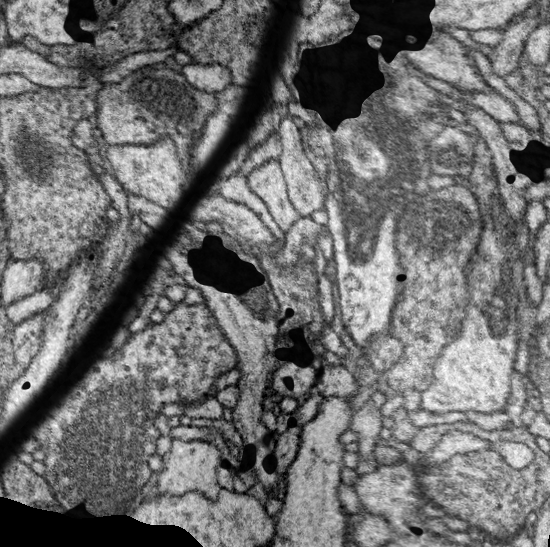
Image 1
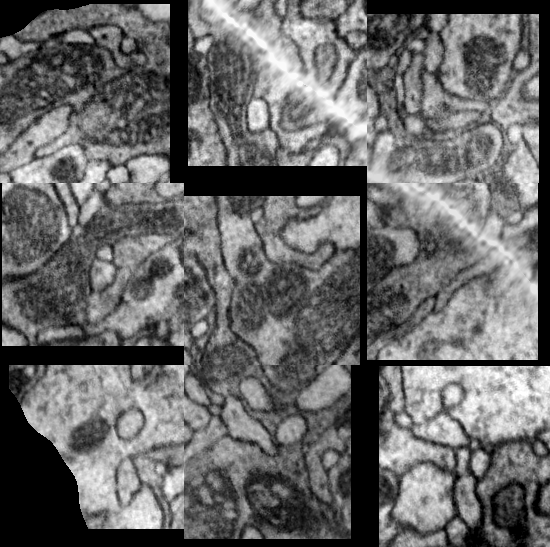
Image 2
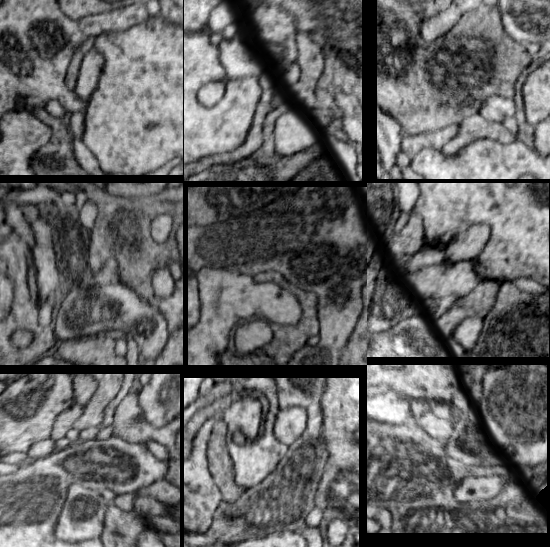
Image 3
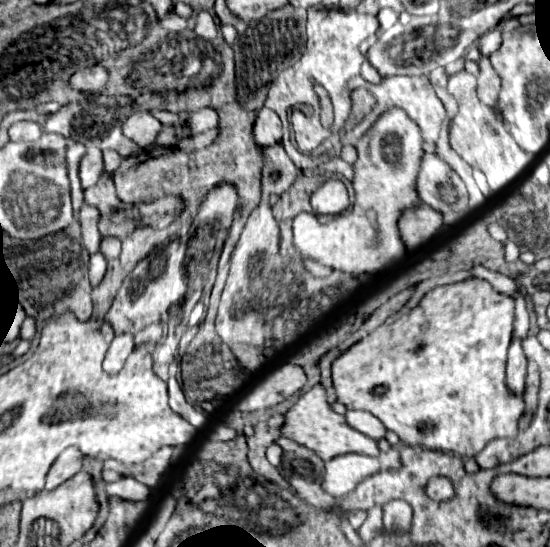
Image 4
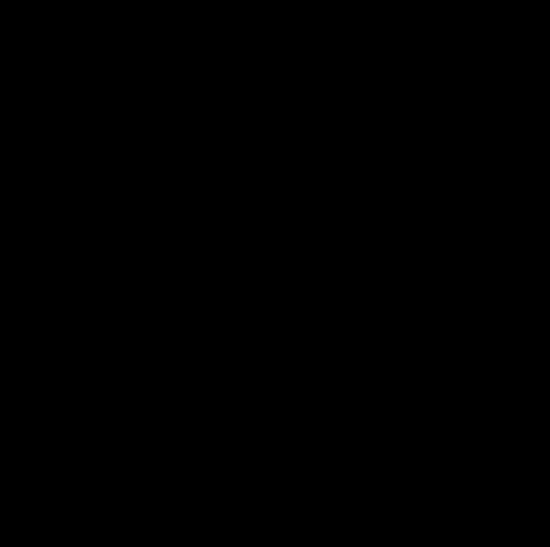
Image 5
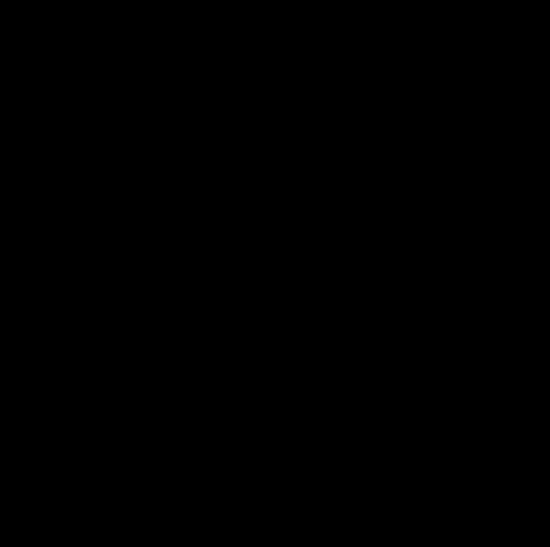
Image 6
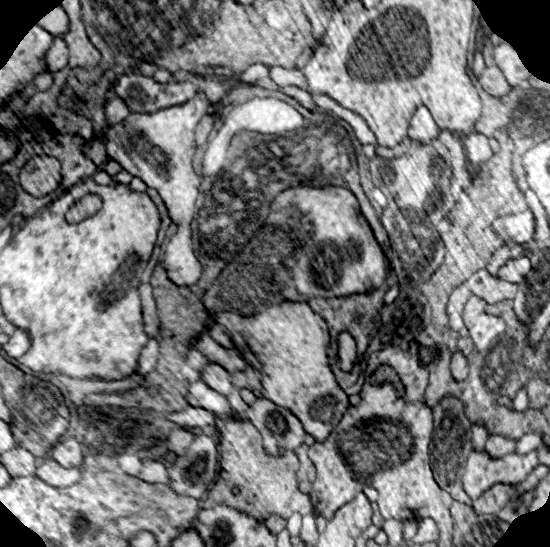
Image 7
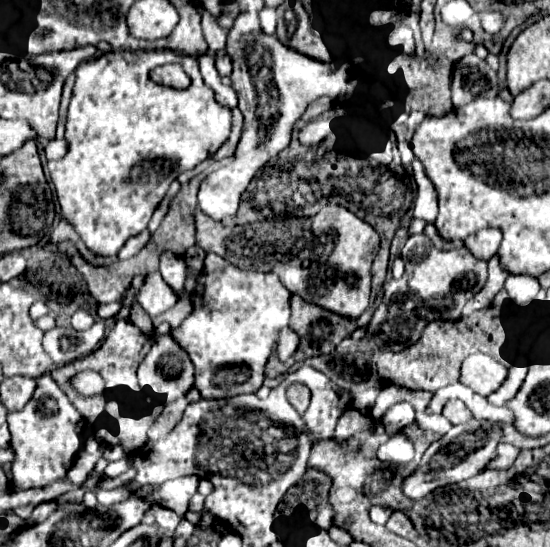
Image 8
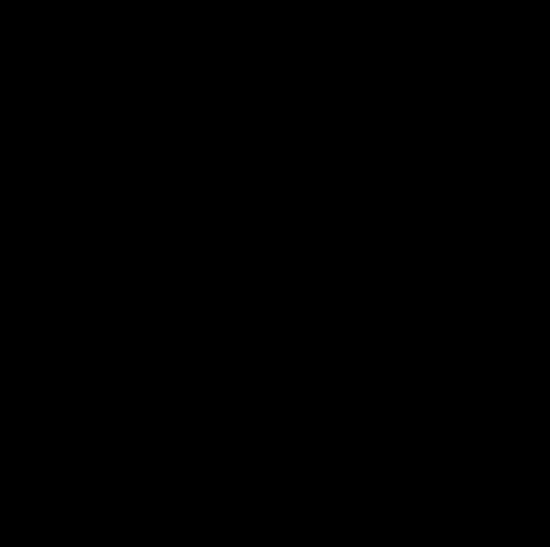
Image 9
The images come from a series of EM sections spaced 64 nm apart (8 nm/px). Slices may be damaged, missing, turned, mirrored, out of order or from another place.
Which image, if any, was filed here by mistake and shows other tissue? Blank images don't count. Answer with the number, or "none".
1

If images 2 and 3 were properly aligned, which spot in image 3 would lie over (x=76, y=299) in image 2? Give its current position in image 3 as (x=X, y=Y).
(x=503, y=314)

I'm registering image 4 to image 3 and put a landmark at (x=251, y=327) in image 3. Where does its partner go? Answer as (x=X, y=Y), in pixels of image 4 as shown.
(x=332, y=205)

